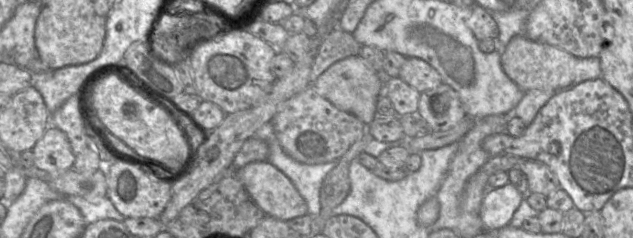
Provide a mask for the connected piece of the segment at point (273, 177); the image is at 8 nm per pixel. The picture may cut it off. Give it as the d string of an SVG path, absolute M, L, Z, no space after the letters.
M268 161L251 162L235 175L266 216L290 221L308 213L308 207L291 180Z

